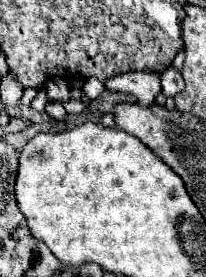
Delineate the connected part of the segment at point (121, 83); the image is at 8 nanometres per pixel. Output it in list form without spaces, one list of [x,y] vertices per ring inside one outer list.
[[[126,72],[118,74],[110,80],[106,80],[108,92],[122,92],[132,94],[136,98],[136,104],[152,106],[156,96],[160,94],[160,76],[156,72]]]

